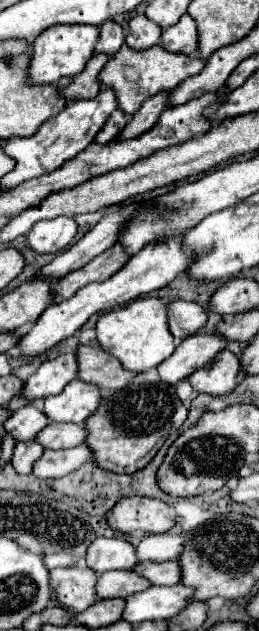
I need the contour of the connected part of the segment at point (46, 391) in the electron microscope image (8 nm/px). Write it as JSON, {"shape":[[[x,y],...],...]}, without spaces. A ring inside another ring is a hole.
{"shape":[[[62,354],[58,358],[46,360],[28,380],[24,380],[22,398],[34,402],[38,398],[54,396],[64,390],[64,386],[76,378],[76,354]]]}

